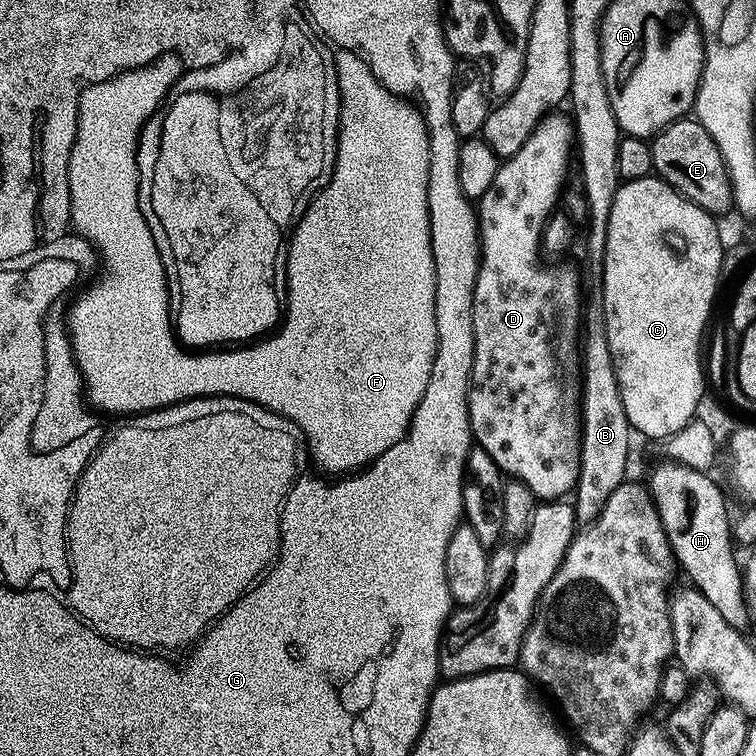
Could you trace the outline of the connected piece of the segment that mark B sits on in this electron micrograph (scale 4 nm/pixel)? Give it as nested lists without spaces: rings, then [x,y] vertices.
[[[599,299],[587,301],[582,312],[582,324],[586,331],[582,336],[582,348],[584,344],[584,393],[580,396],[580,408],[578,404],[578,435],[580,438],[580,469],[574,489],[574,507],[576,509],[577,525],[587,526],[596,521],[598,514],[602,514],[602,506],[606,506],[606,498],[618,490],[620,484],[625,483],[628,472],[628,451],[632,448],[632,436],[634,429],[626,418],[626,406],[622,406],[622,394],[620,383],[616,377],[616,367],[612,361],[612,351],[608,345],[608,335],[603,330],[604,318],[602,304]]]

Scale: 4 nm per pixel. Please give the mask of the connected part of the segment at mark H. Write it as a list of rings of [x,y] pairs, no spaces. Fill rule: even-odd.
[[[670,459],[663,463],[653,466],[646,487],[668,535],[679,571],[681,568],[692,579],[689,580],[691,587],[697,588],[706,602],[710,602],[710,606],[730,622],[730,626],[747,629],[750,621],[743,596],[744,578],[741,565],[736,565],[736,556],[732,553],[733,521],[728,514],[723,490],[711,480],[708,472],[699,472]]]

